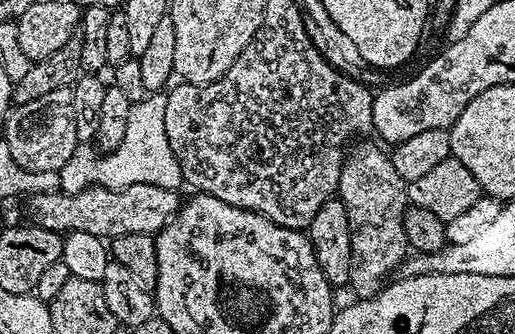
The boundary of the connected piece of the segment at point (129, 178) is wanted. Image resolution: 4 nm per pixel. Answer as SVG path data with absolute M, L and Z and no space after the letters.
M150 94L146 99L137 101L131 107L128 114L128 127L120 146L109 149L105 154L99 154L90 144L79 144L78 149L64 162L60 174L60 189L63 192L79 192L91 186L100 188L127 188L137 184L148 186L164 186L165 188L177 189L183 183L180 162L176 154L172 154L172 146L168 146L168 133L164 131L164 106L166 105L165 95Z

